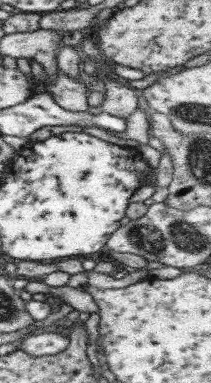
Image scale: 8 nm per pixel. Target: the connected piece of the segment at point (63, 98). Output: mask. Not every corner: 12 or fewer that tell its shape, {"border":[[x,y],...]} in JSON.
{"border":[[60,69],[45,86],[54,102],[87,110],[88,88]]}

